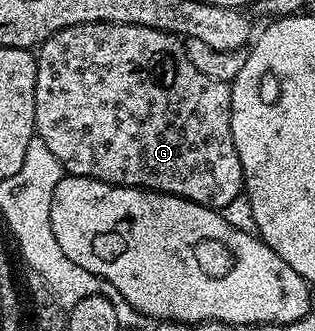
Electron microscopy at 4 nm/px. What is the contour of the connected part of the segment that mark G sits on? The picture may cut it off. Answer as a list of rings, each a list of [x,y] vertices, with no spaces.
[[[86,23],[85,25],[73,25],[61,29],[57,33],[53,33],[44,43],[40,43],[37,48],[37,81],[35,82],[35,129],[37,137],[41,141],[45,141],[45,145],[49,145],[53,157],[57,157],[57,161],[63,166],[64,172],[68,175],[80,175],[81,177],[89,177],[96,179],[102,183],[112,183],[115,187],[142,187],[145,191],[158,191],[160,195],[176,195],[182,199],[193,201],[197,205],[205,205],[222,209],[225,205],[229,205],[229,201],[233,201],[233,197],[244,194],[243,190],[243,170],[241,169],[241,161],[237,157],[237,145],[233,145],[233,129],[231,128],[231,88],[226,83],[217,81],[213,77],[205,77],[205,73],[201,73],[201,69],[196,69],[193,61],[187,59],[186,46],[176,36],[170,35],[167,31],[158,31],[157,29],[149,29],[141,25],[129,25],[128,23]]]

